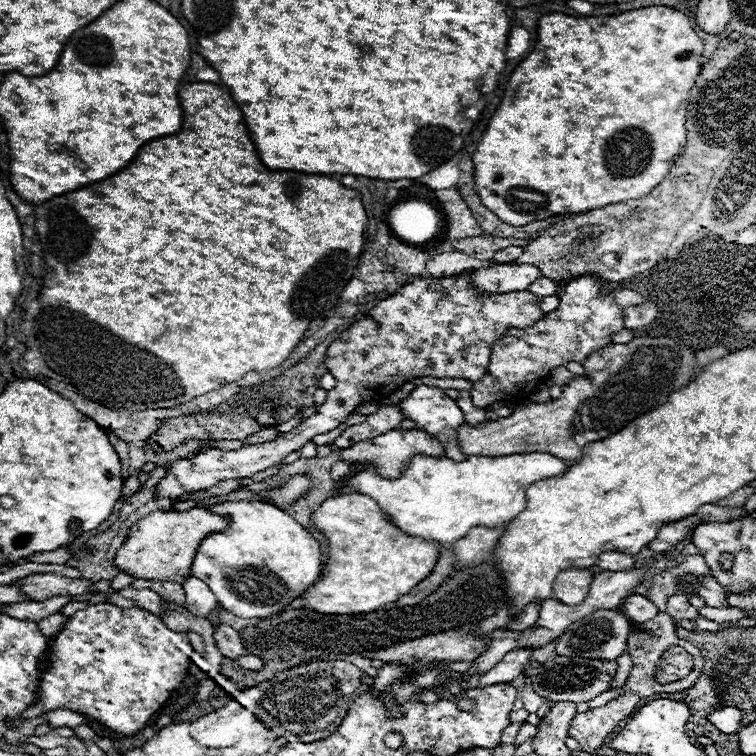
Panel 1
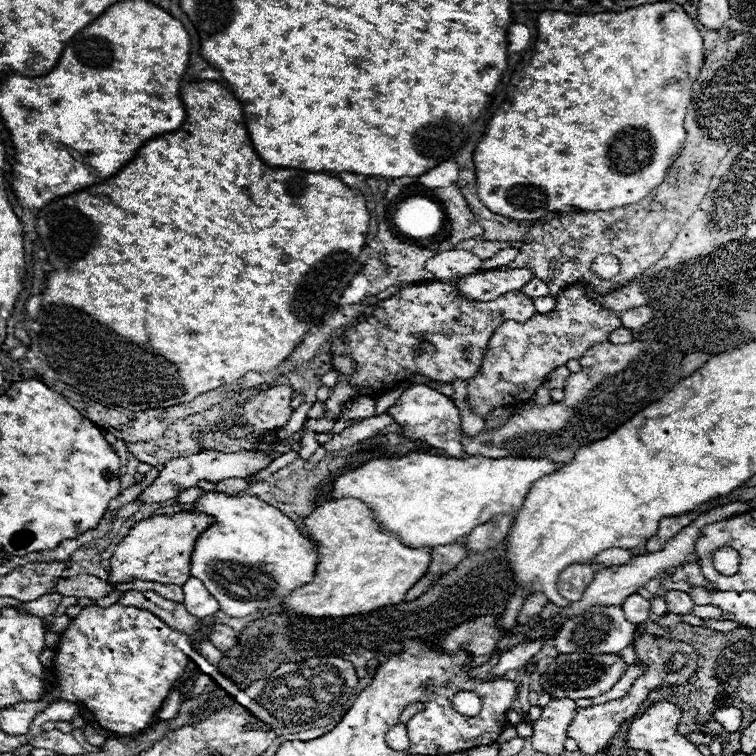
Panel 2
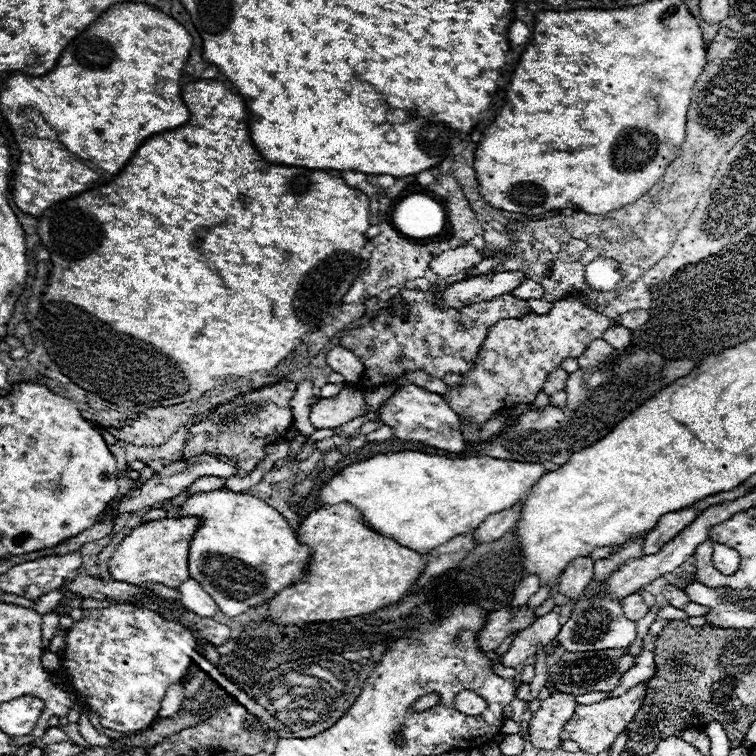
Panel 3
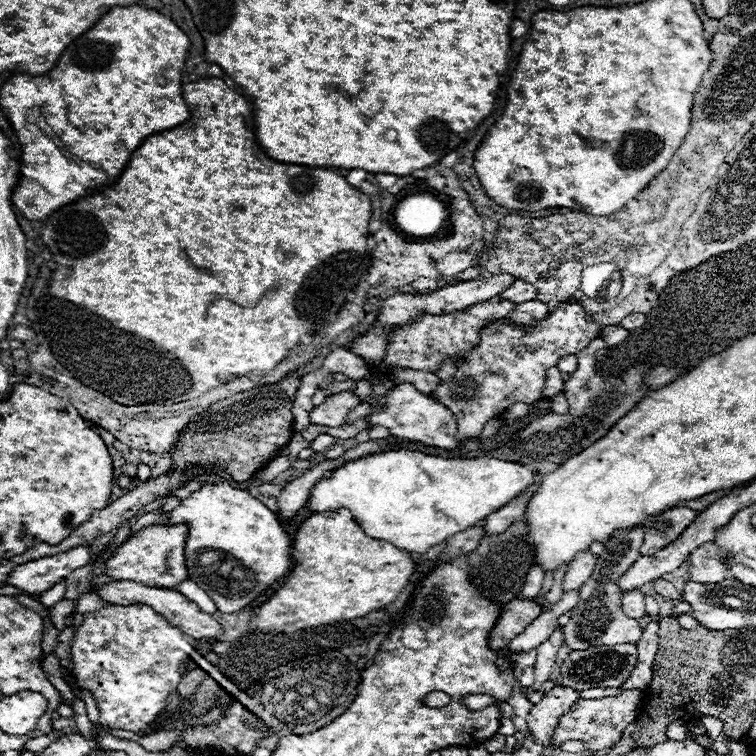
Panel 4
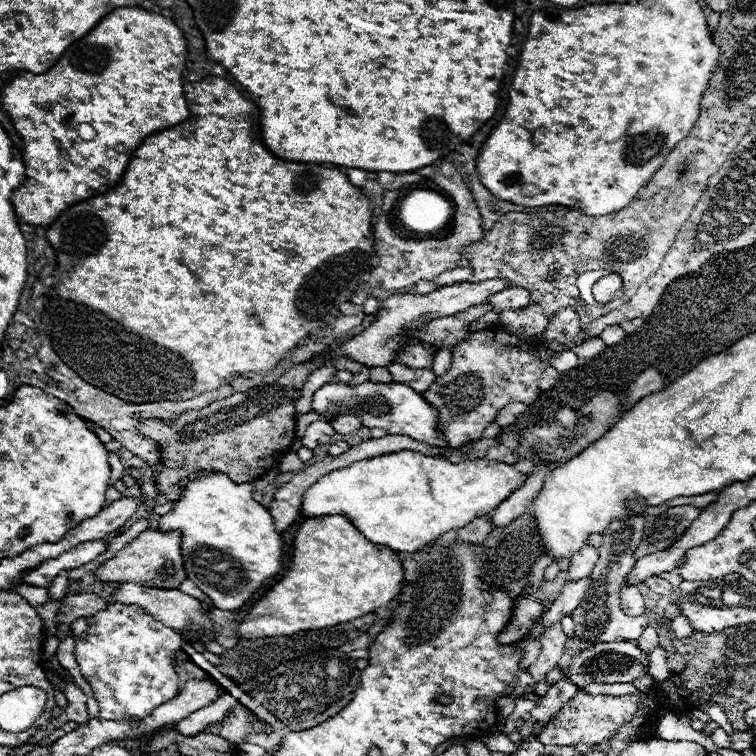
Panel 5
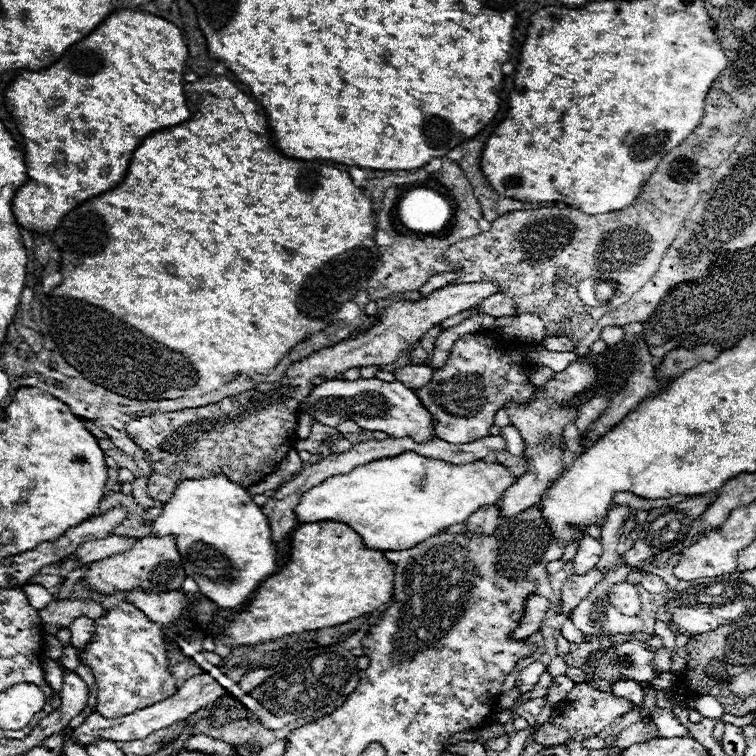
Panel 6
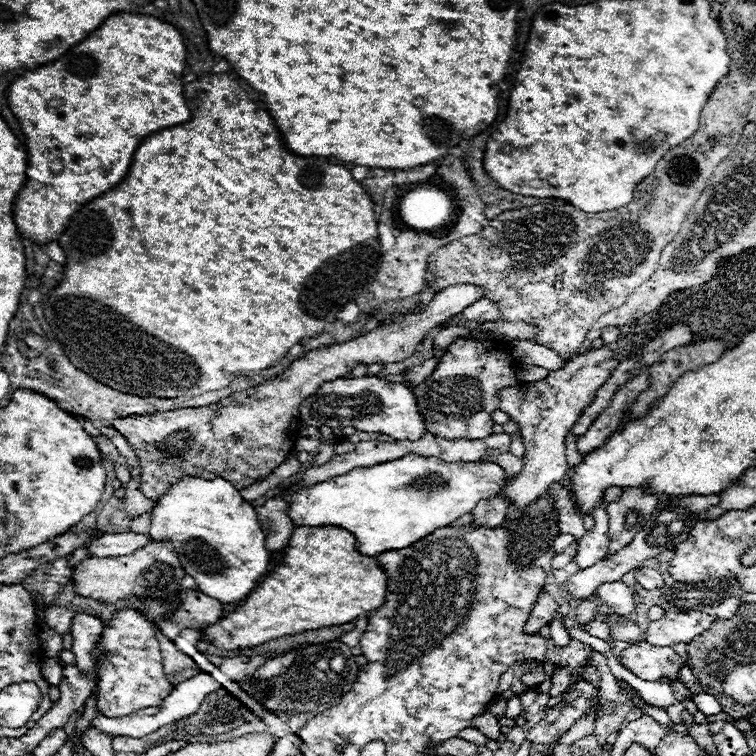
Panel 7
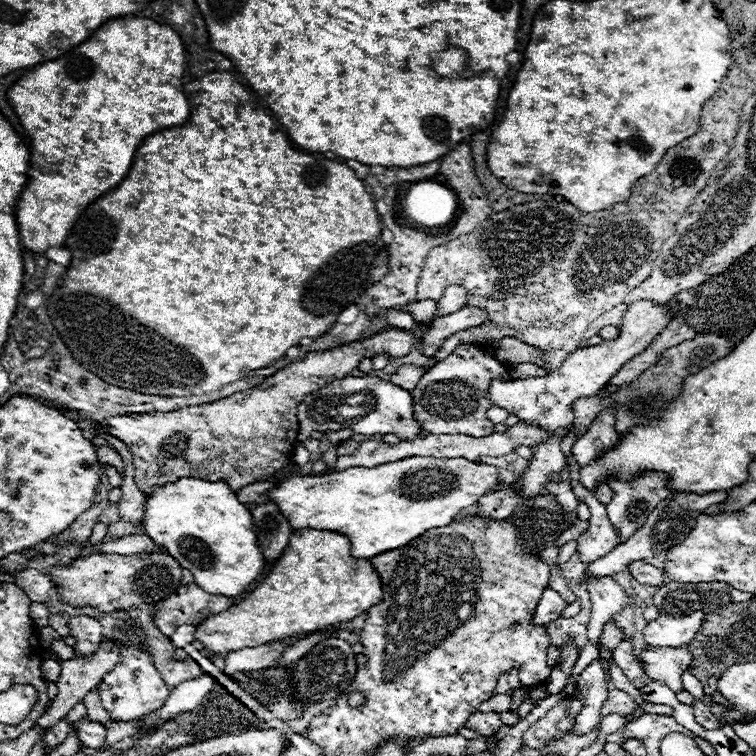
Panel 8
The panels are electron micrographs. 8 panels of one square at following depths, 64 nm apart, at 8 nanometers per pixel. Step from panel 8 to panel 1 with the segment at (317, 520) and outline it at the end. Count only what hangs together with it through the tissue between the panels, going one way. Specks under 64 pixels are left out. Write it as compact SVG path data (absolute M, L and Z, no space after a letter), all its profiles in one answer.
M534 452L534 454L510 454L510 456L468 456L468 460L454 462L450 458L430 458L430 456L414 456L410 466L404 474L396 480L382 480L376 476L374 468L358 472L344 482L344 486L352 486L356 492L372 496L380 508L392 518L392 522L406 532L408 536L430 538L440 544L454 544L456 540L464 538L470 528L486 526L486 528L500 528L506 526L514 516L518 516L526 508L526 490L530 484L546 478L560 476L568 470L568 462L562 458Z

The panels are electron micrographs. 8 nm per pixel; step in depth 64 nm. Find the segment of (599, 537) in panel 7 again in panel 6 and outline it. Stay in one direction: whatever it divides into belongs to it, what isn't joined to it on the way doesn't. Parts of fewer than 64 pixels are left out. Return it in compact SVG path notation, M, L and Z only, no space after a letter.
M584 536L584 540L580 542L576 556L574 556L574 574L586 574L588 570L592 570L598 560L602 556L602 544L600 540L594 540L590 536Z

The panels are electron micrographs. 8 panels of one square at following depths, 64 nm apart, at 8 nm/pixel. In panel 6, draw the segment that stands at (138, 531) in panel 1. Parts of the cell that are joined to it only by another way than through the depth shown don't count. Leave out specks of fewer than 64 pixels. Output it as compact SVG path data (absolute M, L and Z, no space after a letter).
M144 536L138 540L138 544L134 544L134 548L88 564L88 572L84 576L90 588L104 594L122 592L130 588L144 588L148 592L170 592L170 590L180 590L184 578L186 572L182 568L182 560L174 536L166 536L166 538Z

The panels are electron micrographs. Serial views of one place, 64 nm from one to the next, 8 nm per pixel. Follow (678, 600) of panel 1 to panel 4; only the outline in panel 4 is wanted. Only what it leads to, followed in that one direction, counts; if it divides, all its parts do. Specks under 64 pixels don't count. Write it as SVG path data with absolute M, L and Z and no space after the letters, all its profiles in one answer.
M656 580L656 582L654 582L654 588L656 588L656 592L658 592L660 596L664 596L664 598L682 600L682 594L680 594L670 582L666 582L666 580Z

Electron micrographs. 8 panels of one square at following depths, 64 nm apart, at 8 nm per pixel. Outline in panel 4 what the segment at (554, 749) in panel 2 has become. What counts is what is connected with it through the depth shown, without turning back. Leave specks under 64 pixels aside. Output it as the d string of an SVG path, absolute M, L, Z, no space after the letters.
M556 686L540 700L540 704L536 704L530 710L528 730L536 744L552 746L552 734L558 726L558 720L566 712L570 712L570 708L576 700L578 700L578 692L574 692L570 688Z

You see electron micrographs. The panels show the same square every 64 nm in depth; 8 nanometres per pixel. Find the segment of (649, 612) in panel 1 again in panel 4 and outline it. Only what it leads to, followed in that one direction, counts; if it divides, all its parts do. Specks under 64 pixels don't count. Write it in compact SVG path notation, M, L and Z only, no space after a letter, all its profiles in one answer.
M640 590L626 592L626 594L622 596L622 608L624 608L624 614L630 616L630 618L642 618L642 616L646 616L644 594L642 594Z

